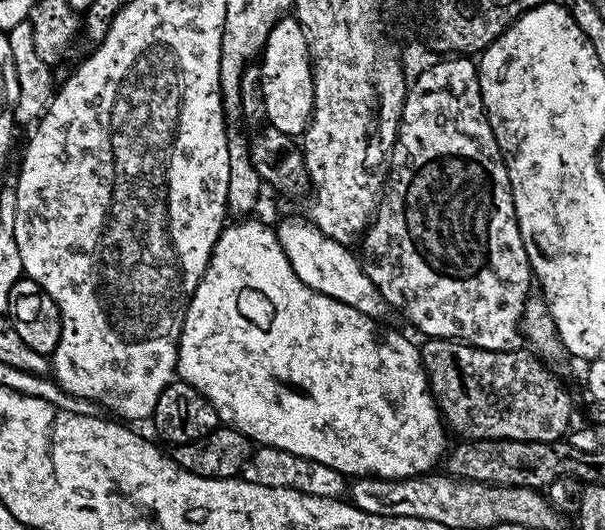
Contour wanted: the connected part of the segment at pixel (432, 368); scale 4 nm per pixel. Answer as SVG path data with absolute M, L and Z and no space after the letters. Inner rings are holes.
M427 338L425 342L420 350L426 379L453 434L455 431L466 441L511 439L541 443L556 443L565 436L562 434L570 427L570 395L537 354L526 349L489 351L456 339Z

